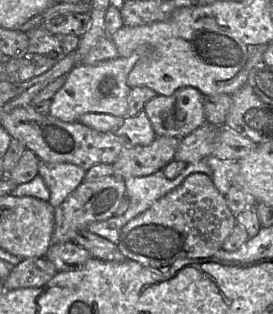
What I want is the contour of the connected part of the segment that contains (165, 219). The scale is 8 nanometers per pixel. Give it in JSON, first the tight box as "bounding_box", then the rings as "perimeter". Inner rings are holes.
{"bounding_box":[117,173,236,268],"perimeter":[[[193,173],[146,211],[130,220],[121,230],[117,247],[125,258],[143,266],[168,268],[180,259],[214,258],[236,224],[236,215],[228,208],[224,196],[216,189],[211,178],[203,173]]]}

